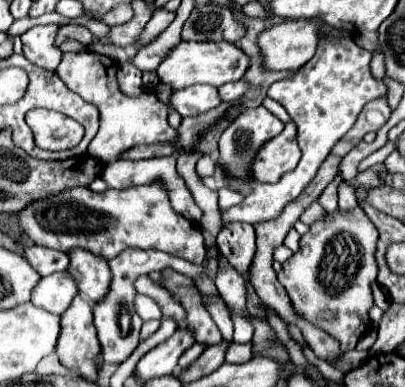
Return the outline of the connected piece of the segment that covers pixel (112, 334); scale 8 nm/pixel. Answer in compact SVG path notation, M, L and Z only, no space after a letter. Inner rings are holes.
M126 248L122 254L108 260L108 266L114 274L114 286L110 286L110 298L106 298L106 302L102 302L102 306L94 306L94 326L98 330L98 340L102 346L104 362L118 366L126 358L130 358L130 354L140 344L142 320L138 318L138 314L134 314L134 304L132 304L134 294L136 294L134 280L140 274L150 274L152 270L162 270L166 266L170 266L176 272L182 272L186 276L192 276L192 278L198 278L202 270L200 270L200 266L194 266L182 258L172 256L172 254L166 254L160 250L140 250L140 248Z

